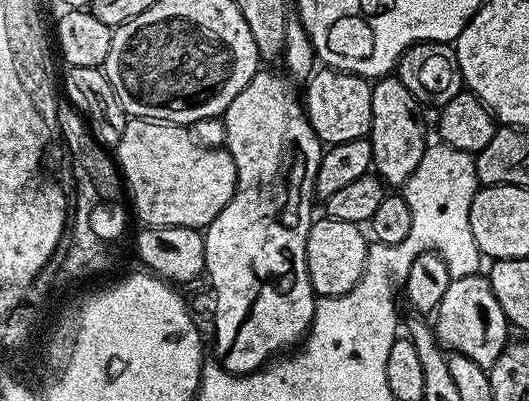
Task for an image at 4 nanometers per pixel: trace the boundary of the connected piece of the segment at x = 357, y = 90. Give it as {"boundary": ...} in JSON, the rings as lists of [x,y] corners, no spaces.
{"boundary":[[[321,67],[308,78],[307,84],[309,86],[305,93],[303,89],[303,108],[315,135],[322,143],[331,146],[368,137],[371,127],[372,84],[366,78]]]}

